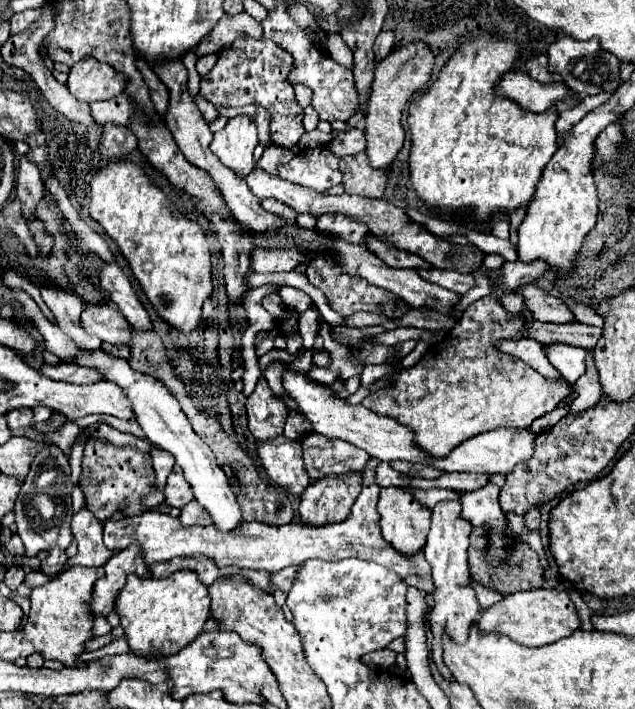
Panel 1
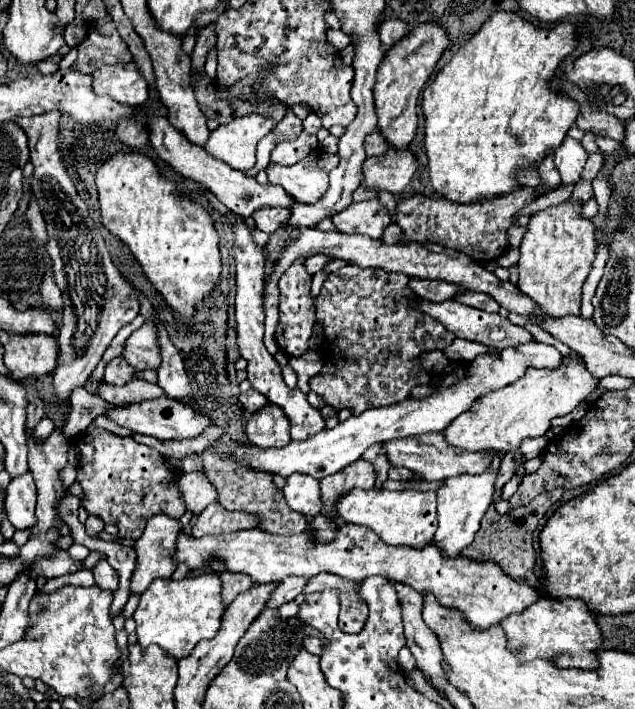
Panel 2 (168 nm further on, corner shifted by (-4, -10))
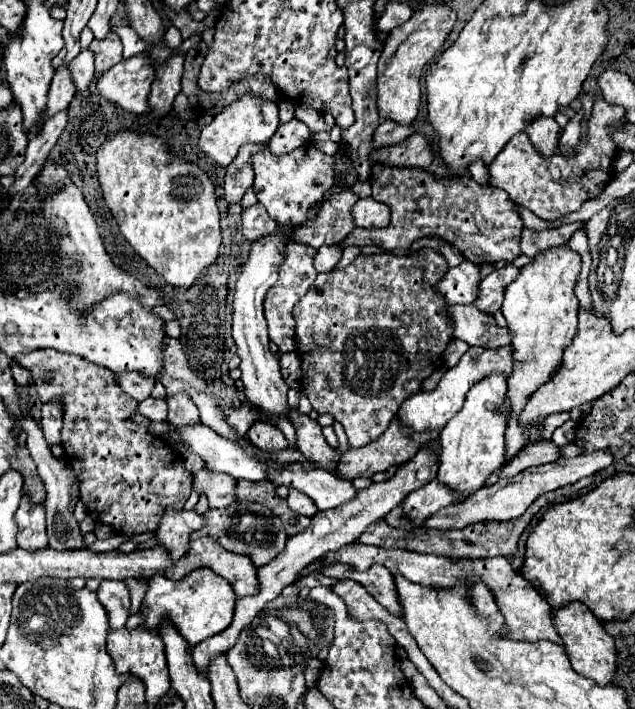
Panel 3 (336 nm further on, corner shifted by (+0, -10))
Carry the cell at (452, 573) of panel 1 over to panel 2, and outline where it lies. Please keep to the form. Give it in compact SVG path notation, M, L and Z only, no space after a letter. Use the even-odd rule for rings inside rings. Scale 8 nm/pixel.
M499 456L493 460L491 468L485 470L481 476L455 476L455 478L447 478L447 482L443 484L443 488L439 488L437 492L437 514L439 514L439 528L435 532L435 544L437 548L447 554L447 556L459 556L461 550L465 550L481 524L483 514L487 512L487 508L493 502L493 482L495 482L495 474L499 468Z

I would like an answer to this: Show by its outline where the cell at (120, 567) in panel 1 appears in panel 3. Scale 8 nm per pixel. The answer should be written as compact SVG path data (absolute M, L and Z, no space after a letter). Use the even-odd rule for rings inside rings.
M169 508L159 522L155 538L165 546L171 558L177 562L189 550L189 536L205 526L205 518L195 510L173 510Z

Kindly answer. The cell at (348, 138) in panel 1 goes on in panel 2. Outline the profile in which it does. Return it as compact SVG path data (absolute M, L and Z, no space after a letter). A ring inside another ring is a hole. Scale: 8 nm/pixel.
M373 132L365 138L365 152L367 156L383 156L387 150L387 142L383 140L383 136L379 132Z

